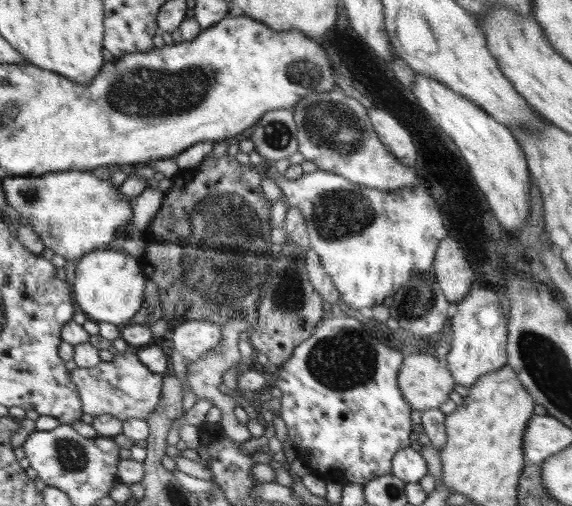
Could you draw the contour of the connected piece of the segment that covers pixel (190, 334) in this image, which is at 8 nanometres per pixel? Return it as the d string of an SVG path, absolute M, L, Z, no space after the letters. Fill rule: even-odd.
M193 320L173 330L174 347L184 358L196 362L221 342L221 326L207 320Z

